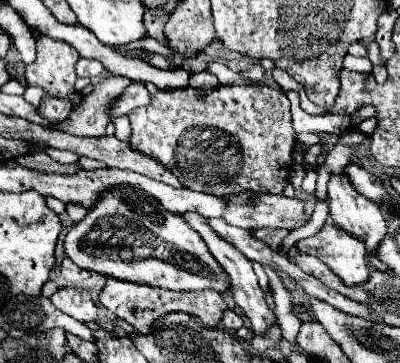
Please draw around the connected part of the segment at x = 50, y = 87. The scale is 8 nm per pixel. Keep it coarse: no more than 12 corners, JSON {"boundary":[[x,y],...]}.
{"boundary":[[41,35],[27,85],[47,95],[83,99],[75,89],[79,53]]}

